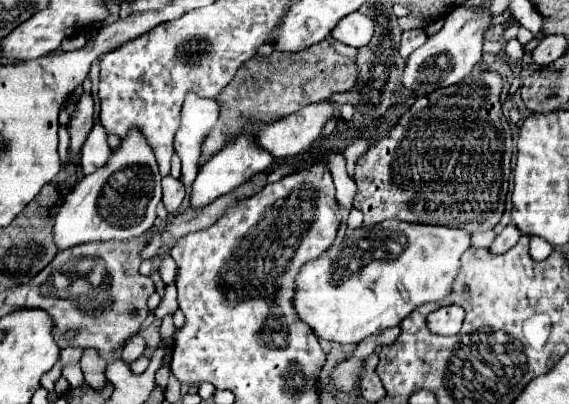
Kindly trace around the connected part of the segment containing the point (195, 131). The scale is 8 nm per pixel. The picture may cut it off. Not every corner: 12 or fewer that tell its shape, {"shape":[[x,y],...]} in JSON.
{"shape":[[186,94],[174,150],[180,182],[194,184],[200,146],[218,120],[218,104]]}

